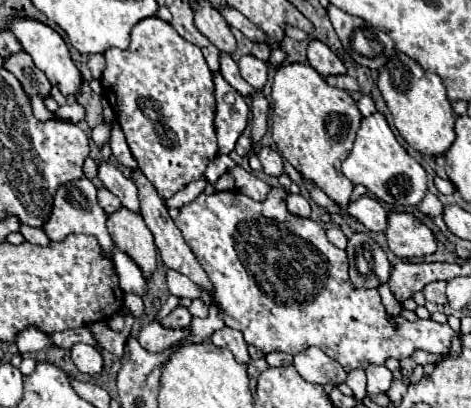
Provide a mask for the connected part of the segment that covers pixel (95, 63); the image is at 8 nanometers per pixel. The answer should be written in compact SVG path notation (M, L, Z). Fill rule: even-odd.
M91 55L87 65L89 69L91 69L93 77L95 77L95 79L99 79L99 77L101 77L101 73L103 73L103 69L105 69L105 57L103 57L103 55Z

